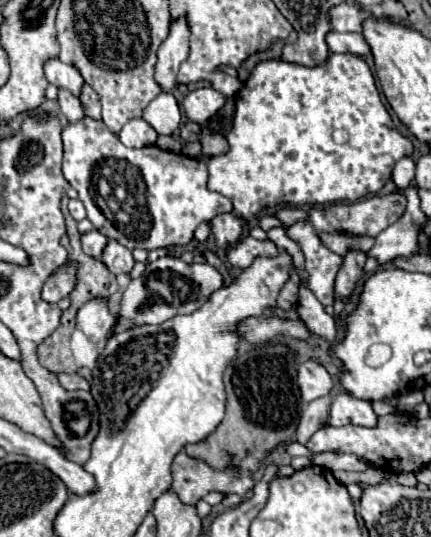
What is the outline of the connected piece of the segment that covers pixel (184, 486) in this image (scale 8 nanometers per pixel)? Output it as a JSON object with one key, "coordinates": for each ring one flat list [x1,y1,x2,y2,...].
{"coordinates":[[180,451,172,461,172,485,170,491,180,497,186,505,196,505,208,491,222,493,238,493,244,495,254,487,252,473,242,473,240,477,232,477,224,471,216,471,208,467,202,459,190,457]]}

